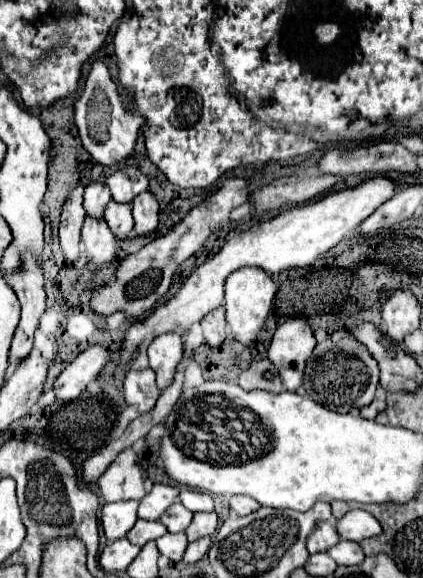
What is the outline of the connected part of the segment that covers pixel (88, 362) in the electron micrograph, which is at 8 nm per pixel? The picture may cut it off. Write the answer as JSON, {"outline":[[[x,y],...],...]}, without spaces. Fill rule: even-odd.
{"outline":[[[104,345],[88,347],[80,353],[54,381],[56,401],[72,401],[76,399],[90,381],[102,371],[102,367],[110,361],[110,351]]]}

